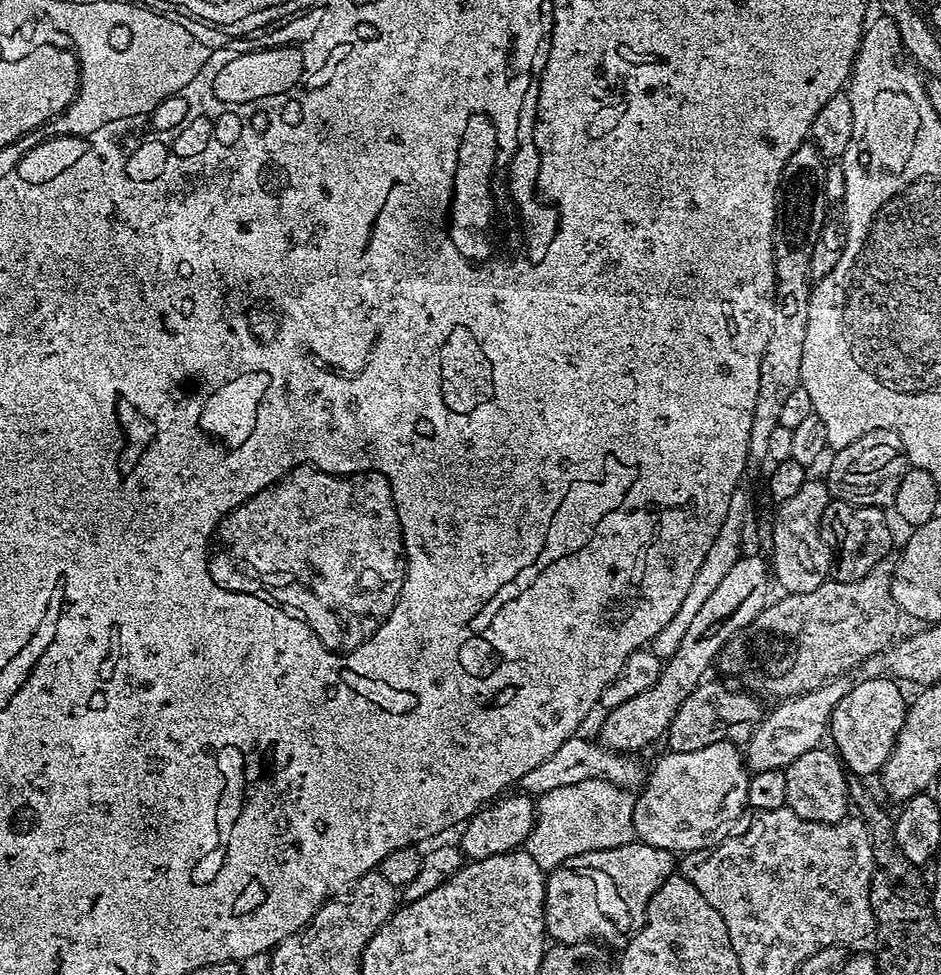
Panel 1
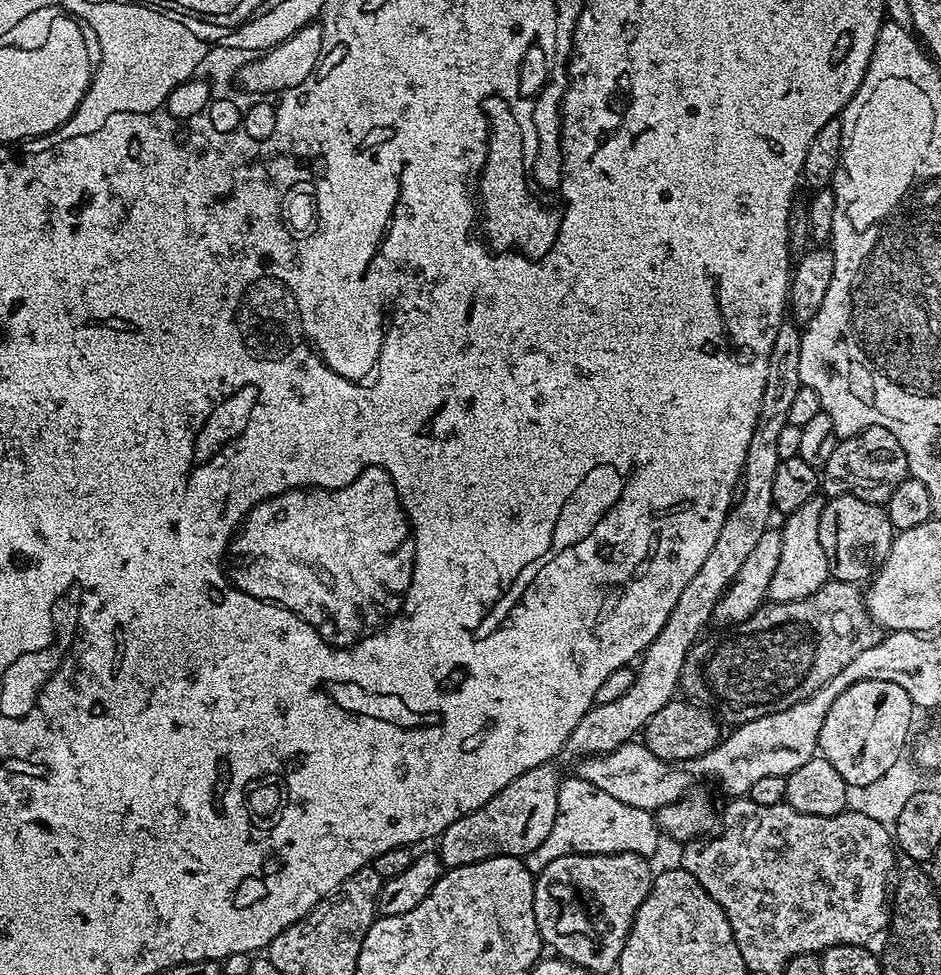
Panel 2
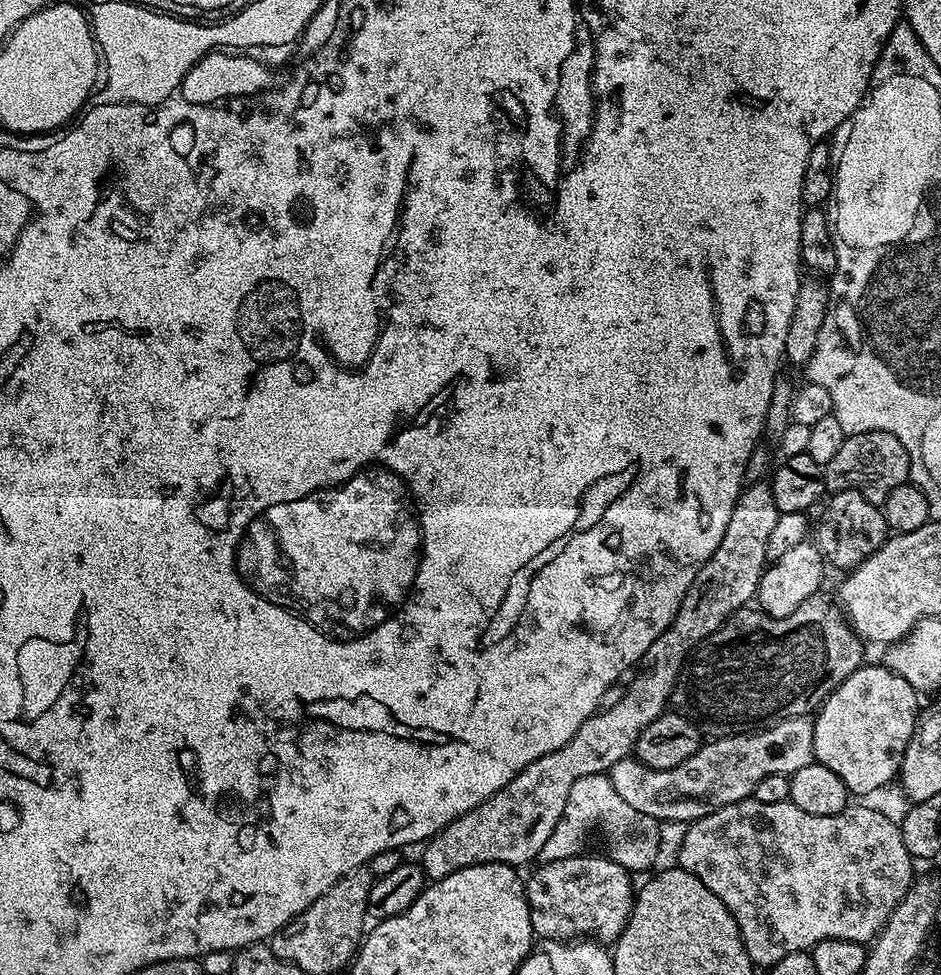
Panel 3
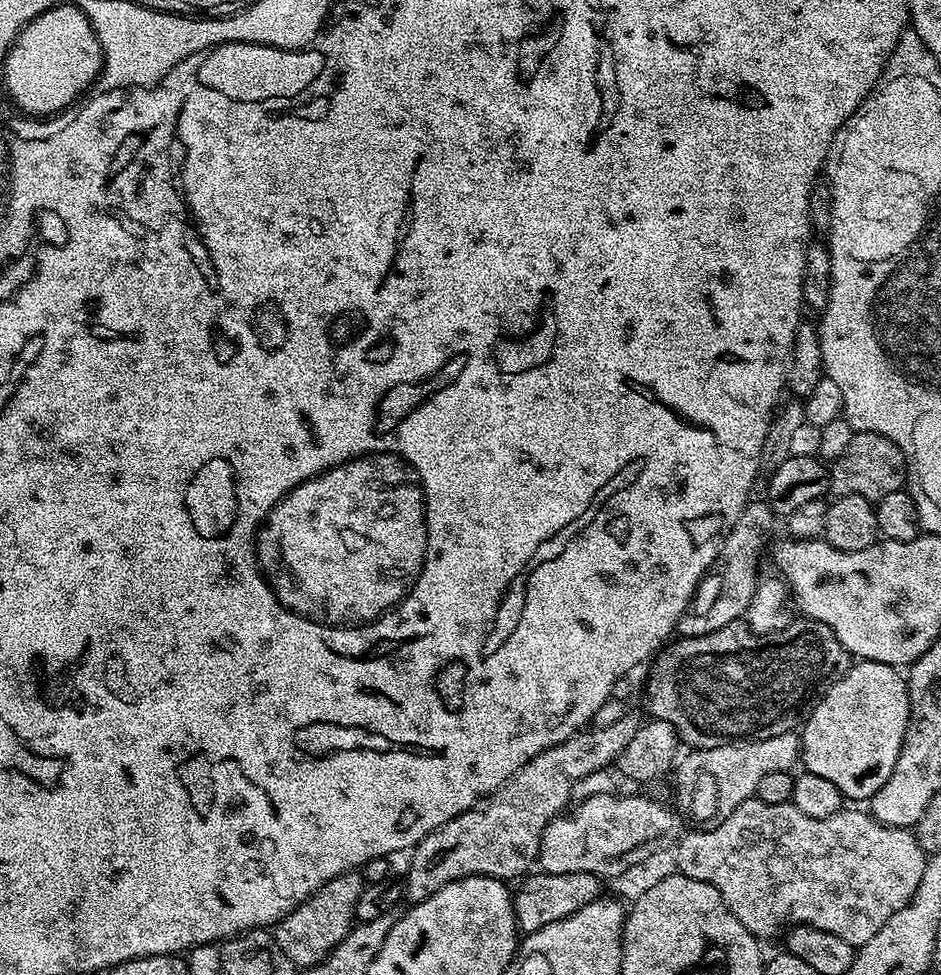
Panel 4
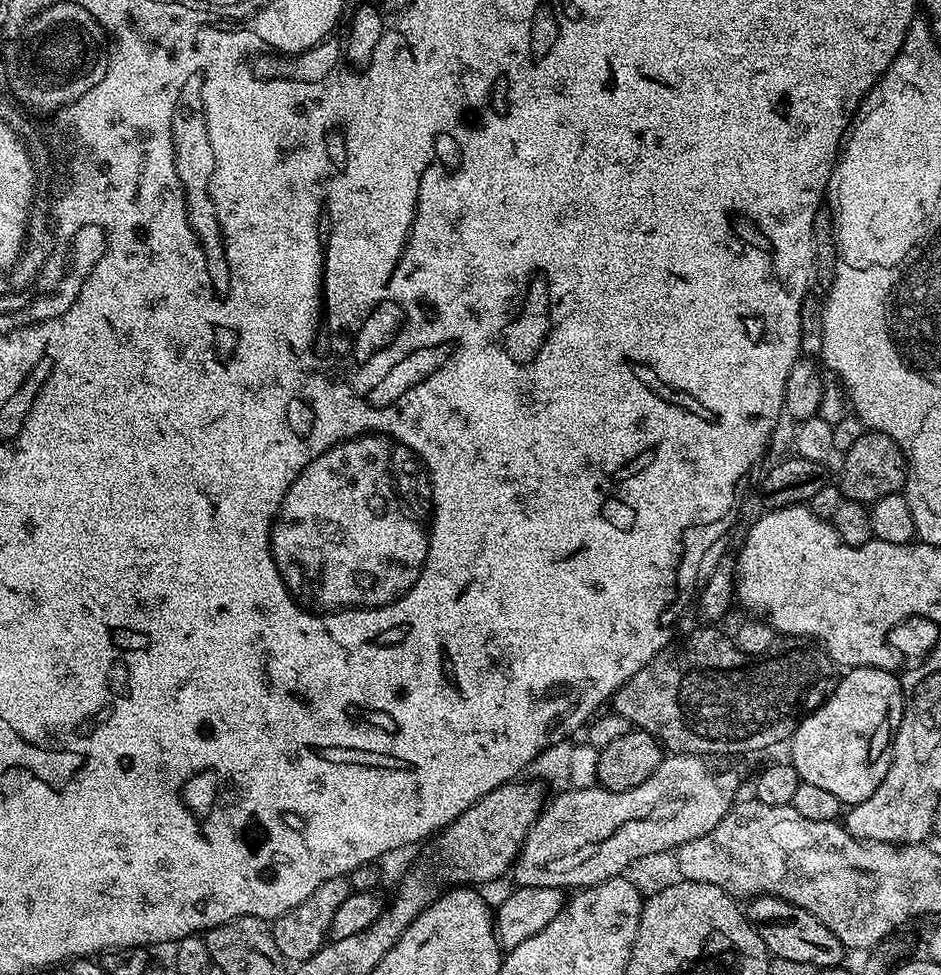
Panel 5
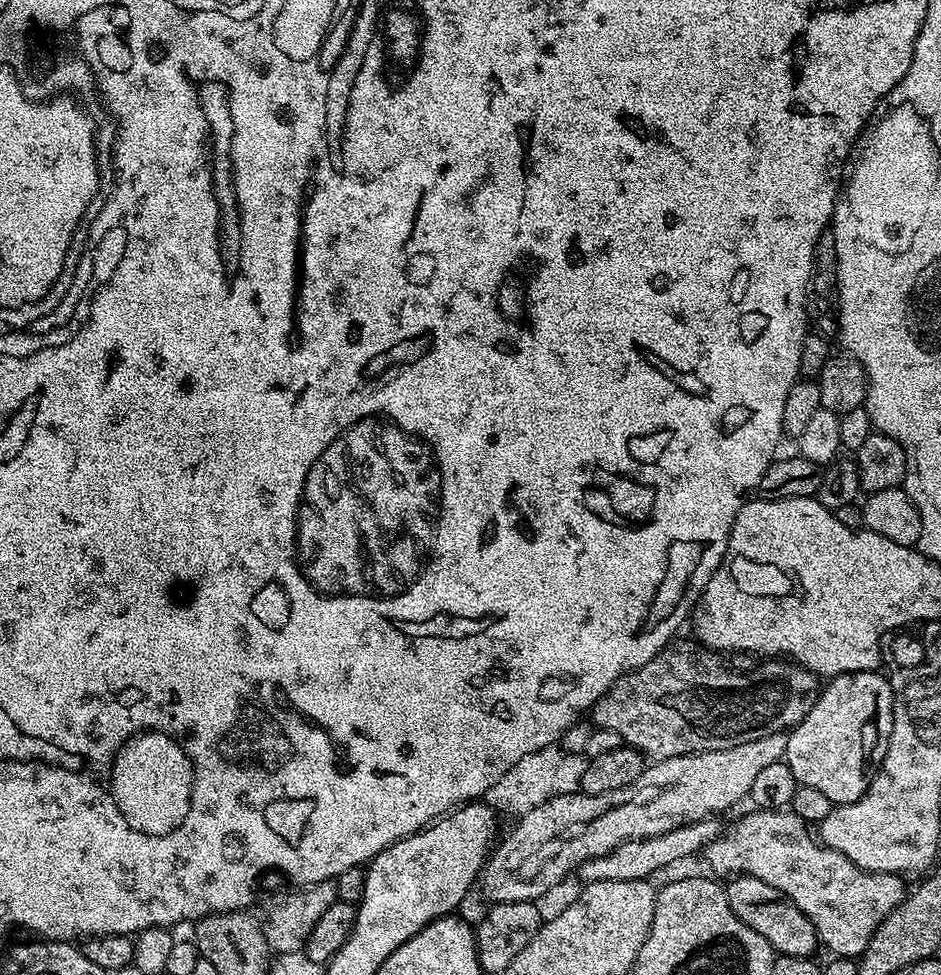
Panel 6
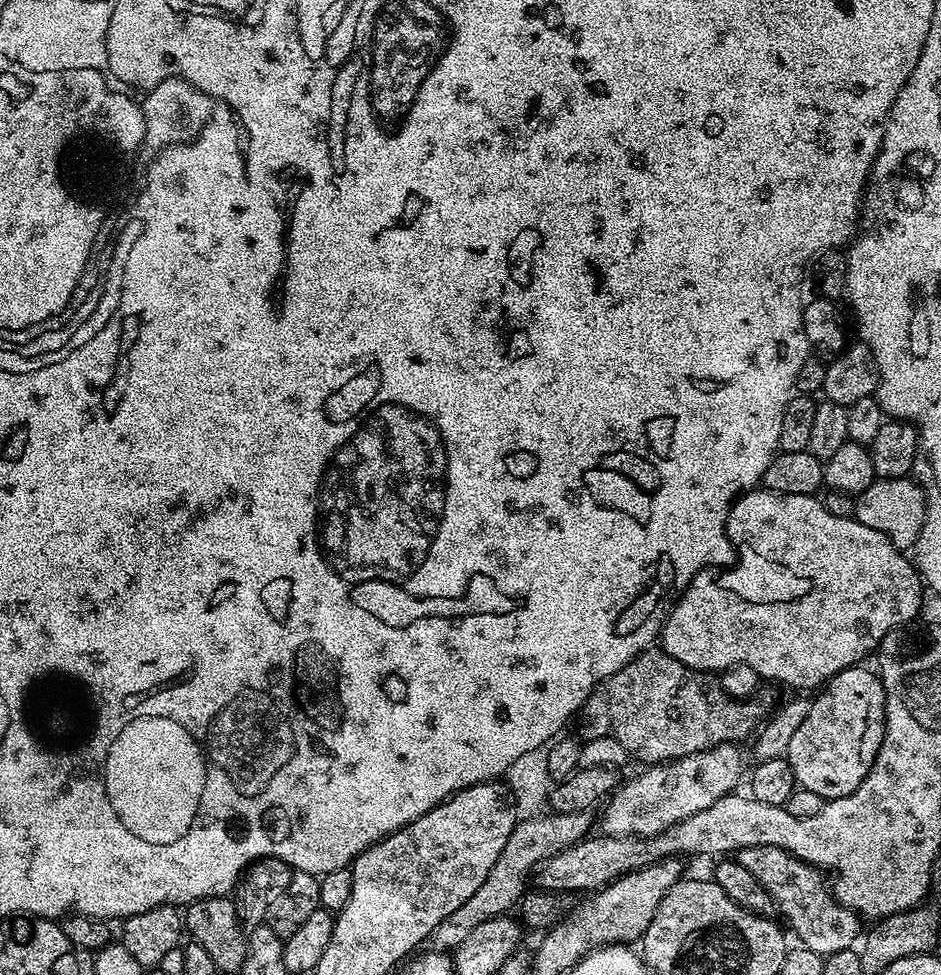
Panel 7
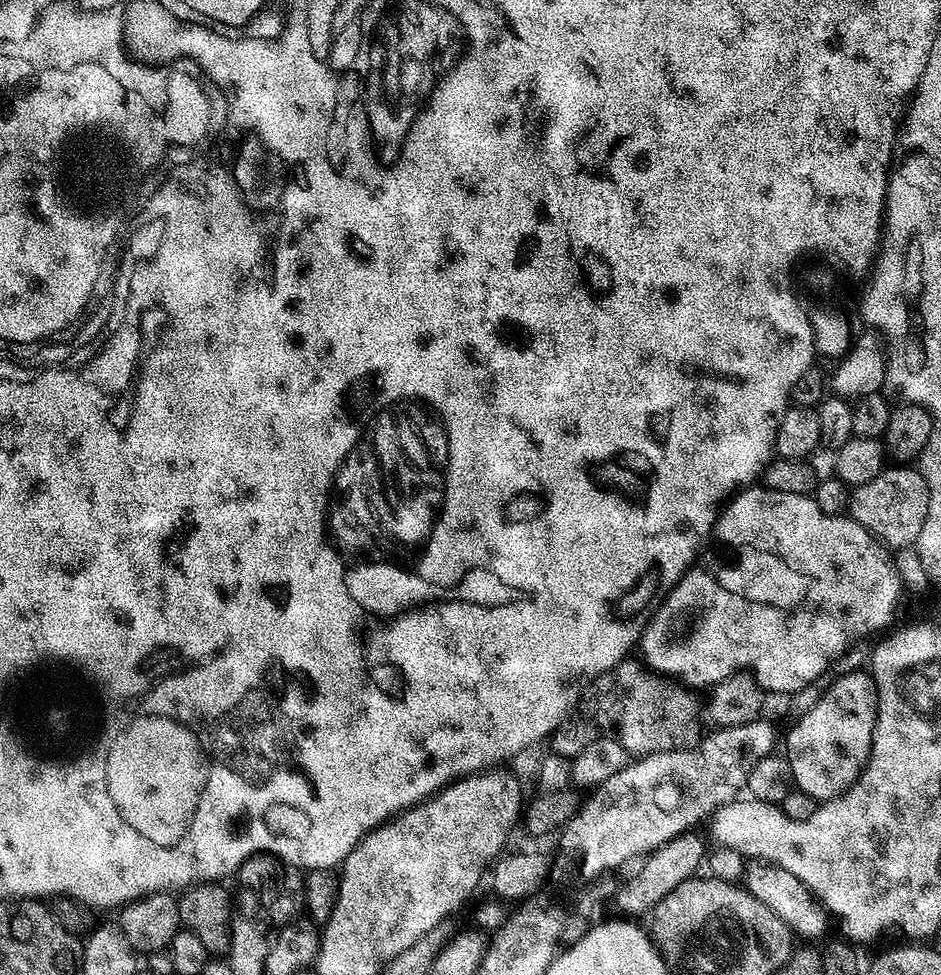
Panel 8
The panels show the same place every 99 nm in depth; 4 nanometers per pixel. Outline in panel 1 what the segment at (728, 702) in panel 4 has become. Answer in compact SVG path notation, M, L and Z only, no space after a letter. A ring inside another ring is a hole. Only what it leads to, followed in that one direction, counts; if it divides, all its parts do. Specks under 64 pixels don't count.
M885 558L874 566L874 570L870 570L870 574L854 582L829 578L810 593L784 594L781 600L773 599L762 614L750 622L750 626L730 638L728 645L720 652L718 668L726 675L741 680L744 683L741 685L757 697L773 696L776 702L783 702L802 692L812 692L829 680L848 674L844 672L851 668L859 669L872 657L881 655L897 639L896 627L902 621L902 613L892 593L892 576L895 572L896 560Z

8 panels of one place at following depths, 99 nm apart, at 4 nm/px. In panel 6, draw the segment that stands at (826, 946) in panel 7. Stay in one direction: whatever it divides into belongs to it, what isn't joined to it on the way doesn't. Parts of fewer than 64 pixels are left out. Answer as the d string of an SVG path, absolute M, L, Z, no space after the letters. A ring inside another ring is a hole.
M791 810L751 811L734 821L729 832L727 829L716 836L703 849L702 858L717 872L715 875L753 876L770 882L774 890L782 890L782 894L789 896L794 906L814 922L821 945L827 946L836 940L840 951L837 953L864 952L868 945L864 935L878 930L882 918L904 901L905 877L895 872L862 870L838 850L821 844L813 833L811 836L809 825Z

